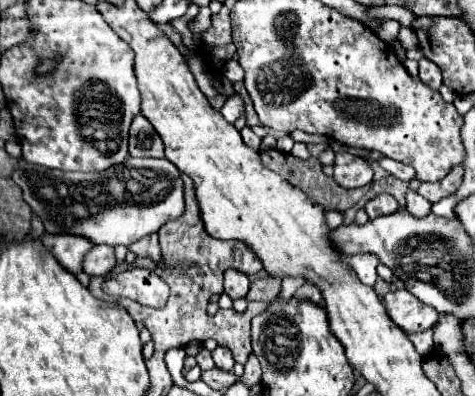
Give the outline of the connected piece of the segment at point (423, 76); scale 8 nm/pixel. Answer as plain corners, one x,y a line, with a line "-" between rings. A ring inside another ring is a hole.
428,58
420,60
420,80
434,90
438,90
442,86
442,74
440,74
438,66
434,66
434,62
430,62

